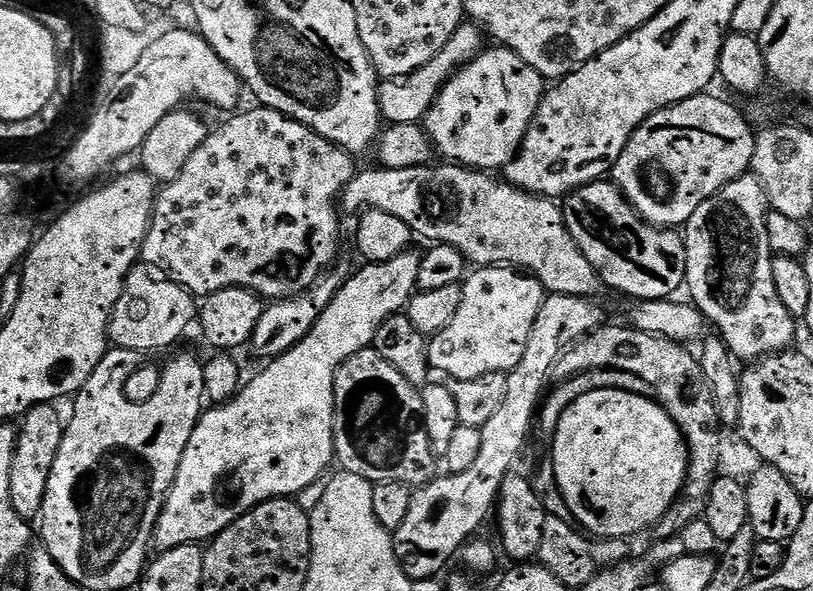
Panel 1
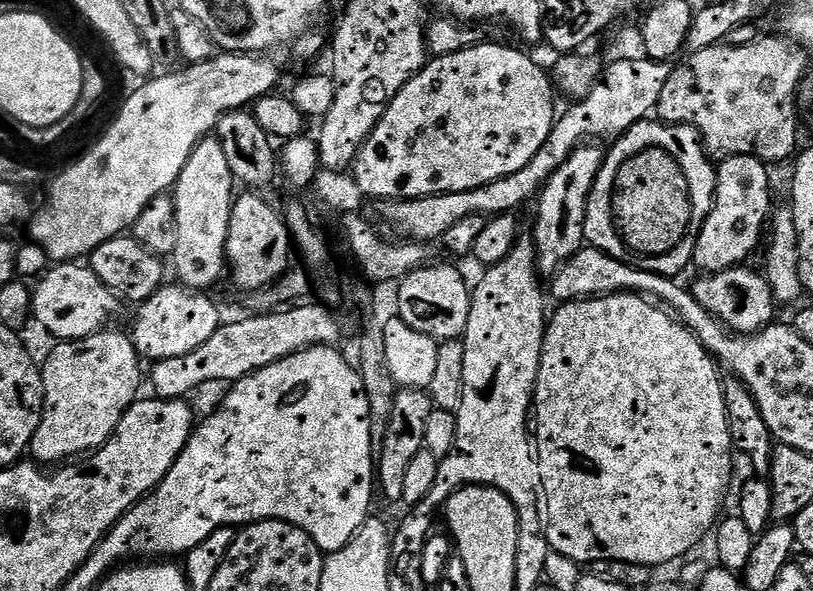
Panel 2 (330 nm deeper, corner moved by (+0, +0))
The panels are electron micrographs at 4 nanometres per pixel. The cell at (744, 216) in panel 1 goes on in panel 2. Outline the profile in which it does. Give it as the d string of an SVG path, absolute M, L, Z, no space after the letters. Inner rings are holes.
M730 156L719 161L712 212L704 220L700 236L696 239L694 260L704 267L705 273L743 265L747 261L744 259L759 246L760 235L763 232L765 235L766 221L773 207L772 192L768 189L768 168L765 161L753 156Z

